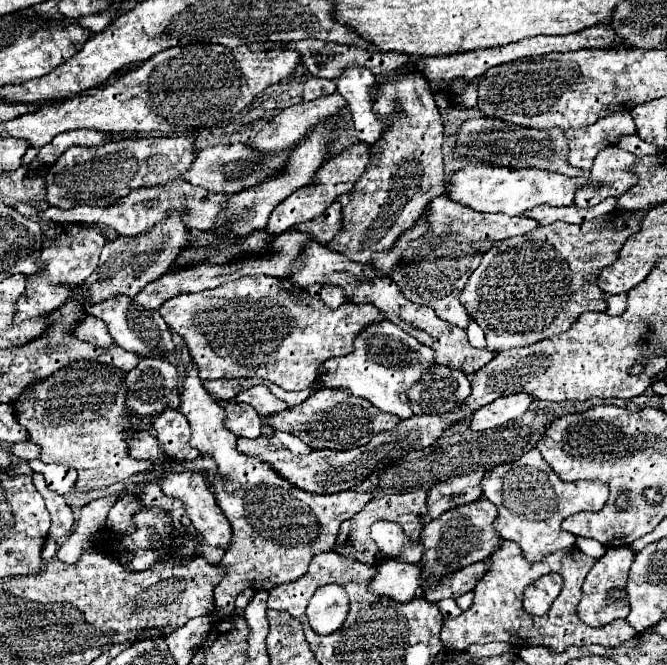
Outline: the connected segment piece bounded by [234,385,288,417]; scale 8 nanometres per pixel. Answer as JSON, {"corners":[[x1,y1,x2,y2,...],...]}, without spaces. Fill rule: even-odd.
{"corners":[[256,385,256,387,250,387,248,391,238,393,234,401,252,405,258,411,260,417,266,417,268,413,280,413,280,411,286,411,288,409,288,405,282,399,276,399,268,391,268,387,264,387,264,385]]}

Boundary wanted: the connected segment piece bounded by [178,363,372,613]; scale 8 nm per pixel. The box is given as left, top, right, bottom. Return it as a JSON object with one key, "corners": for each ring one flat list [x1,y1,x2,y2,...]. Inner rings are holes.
{"corners":[[194,363,186,369,182,387,178,411,190,421,190,445,200,453,212,453,212,457,216,457,220,477,228,477,228,481,212,485,212,493,234,529,234,541,220,561,226,575,214,589,214,601,216,611,232,613,234,599,242,591,268,591,280,583,302,577,314,555,332,549,340,523,360,513,372,495,356,491,316,495,288,485,262,461,252,461,252,457,238,453,236,437,224,427,224,409,202,387,202,379,198,377,198,367]]}

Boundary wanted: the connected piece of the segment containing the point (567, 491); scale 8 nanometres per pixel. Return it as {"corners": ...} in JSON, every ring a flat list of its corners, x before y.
{"corners":[[538,449,524,453,510,465,500,465,488,471,482,481,482,489,484,497,498,507,498,517,494,521,496,533,502,539,516,541,528,561,572,547,576,537,564,531,560,523,580,511,600,511,608,499,608,485,600,481,560,481]]}

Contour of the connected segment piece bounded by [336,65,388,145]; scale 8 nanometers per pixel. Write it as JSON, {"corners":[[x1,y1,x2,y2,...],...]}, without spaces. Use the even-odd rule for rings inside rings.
{"corners":[[352,65,342,71,338,77,338,93,348,101,352,111,352,119,358,131,358,139,362,143,372,145,380,133,388,127,388,117,382,121,372,113,372,99,368,97,368,89,376,77,368,71,368,67]]}

